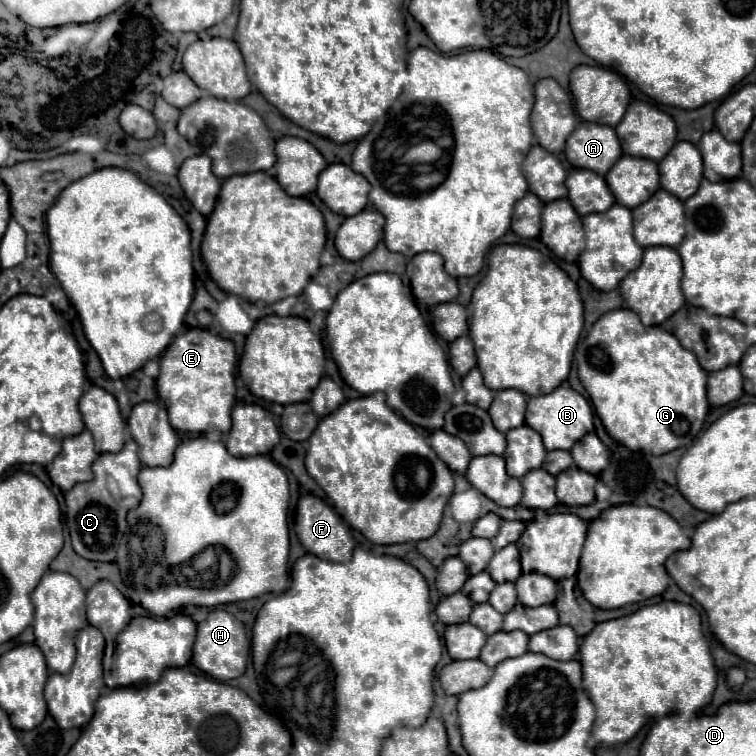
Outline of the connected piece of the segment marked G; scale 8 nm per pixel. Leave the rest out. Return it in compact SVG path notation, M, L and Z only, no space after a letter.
M615 309L601 315L591 327L589 335L575 349L577 373L591 397L591 403L601 417L607 433L631 451L647 455L665 455L673 449L687 447L701 431L707 403L707 373L699 367L695 355L681 347L677 337L661 327L641 325L637 313L631 309Z

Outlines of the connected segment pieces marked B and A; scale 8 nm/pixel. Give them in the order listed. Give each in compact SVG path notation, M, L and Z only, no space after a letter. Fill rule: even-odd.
M566 381L549 395L527 399L525 423L531 429L537 429L537 433L541 433L547 451L553 451L553 449L569 451L585 433L593 431L593 411L587 399L579 395L575 389L571 389Z
M581 123L567 139L565 157L573 167L605 175L621 157L617 133L609 125Z

